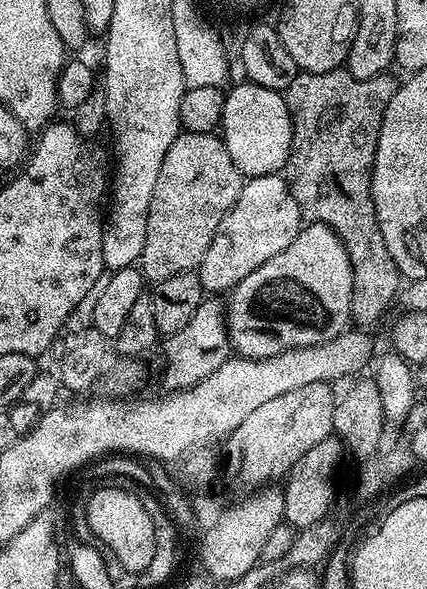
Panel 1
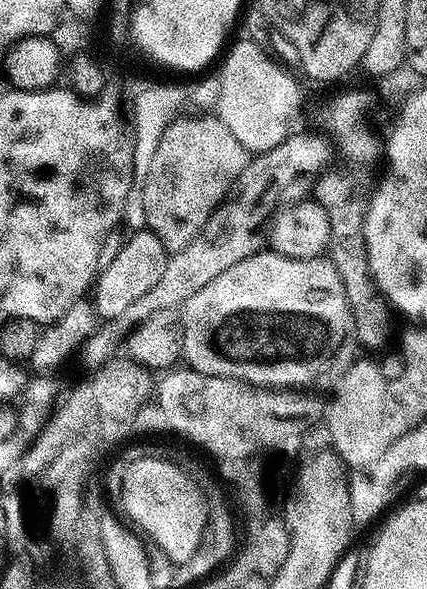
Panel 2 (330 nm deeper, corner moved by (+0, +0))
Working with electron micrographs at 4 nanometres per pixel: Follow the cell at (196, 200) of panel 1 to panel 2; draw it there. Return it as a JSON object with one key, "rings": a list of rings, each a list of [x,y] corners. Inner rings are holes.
{"rings":[[[188,114],[177,118],[162,134],[154,149],[154,159],[150,162],[150,170],[146,174],[146,191],[142,193],[142,206],[146,206],[147,231],[155,234],[164,243],[169,253],[182,250],[206,226],[206,222],[224,203],[233,191],[236,179],[248,165],[250,153],[247,148],[230,134],[230,126],[226,126],[212,114]]]}

